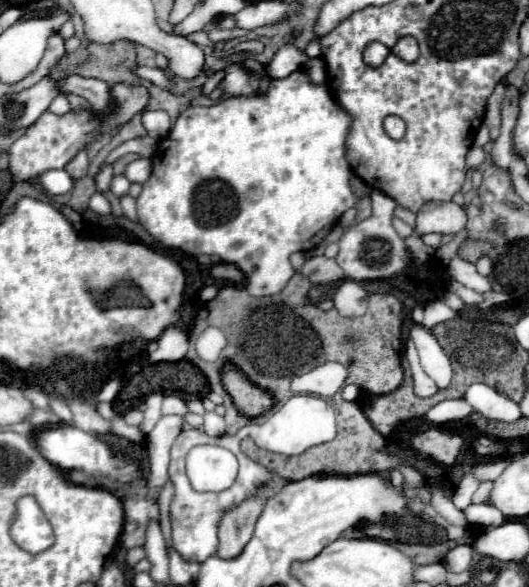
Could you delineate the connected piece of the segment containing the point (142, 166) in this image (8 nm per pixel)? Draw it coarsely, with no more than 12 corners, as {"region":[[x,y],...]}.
{"region":[[137,159],[123,173],[131,183],[145,183],[151,161]]}

